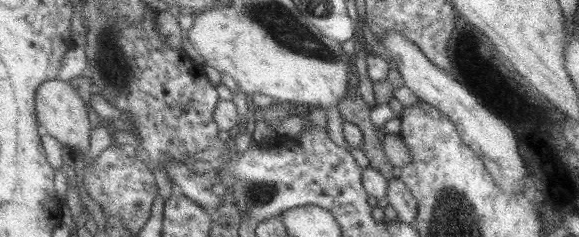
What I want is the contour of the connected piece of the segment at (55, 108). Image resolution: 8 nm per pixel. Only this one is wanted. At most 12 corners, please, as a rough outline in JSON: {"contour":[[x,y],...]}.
{"contour":[[70,81],[36,91],[42,131],[90,153],[88,110]]}

